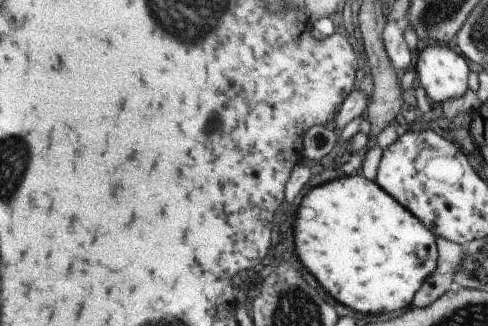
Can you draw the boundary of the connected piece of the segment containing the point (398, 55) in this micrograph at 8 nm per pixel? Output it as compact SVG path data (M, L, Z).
M389 19L386 21L382 37L388 57L396 70L403 70L411 64L411 51L403 37L404 29L401 20Z

